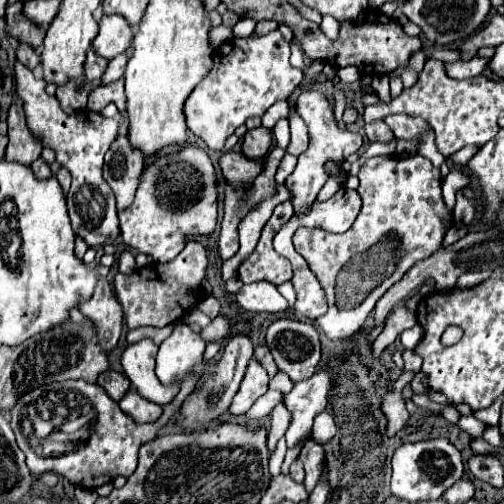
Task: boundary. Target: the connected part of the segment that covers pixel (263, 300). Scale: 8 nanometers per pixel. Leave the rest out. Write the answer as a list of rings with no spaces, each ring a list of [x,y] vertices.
[[[254,282],[242,286],[236,294],[236,302],[244,310],[252,312],[280,312],[288,308],[286,298],[270,282]]]

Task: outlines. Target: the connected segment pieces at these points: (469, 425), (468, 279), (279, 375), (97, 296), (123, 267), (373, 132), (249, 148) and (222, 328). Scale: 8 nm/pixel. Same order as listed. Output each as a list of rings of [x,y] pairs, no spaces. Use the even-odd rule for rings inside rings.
[[[460,416],[460,420],[456,422],[456,426],[458,428],[462,428],[462,430],[466,430],[470,436],[474,436],[474,438],[478,438],[478,436],[482,436],[482,428],[484,428],[484,424],[480,422],[480,420],[476,420],[474,416]]]
[[[486,270],[486,272],[468,272],[468,274],[462,274],[458,278],[458,284],[456,286],[474,286],[474,284],[480,284],[480,282],[488,280],[490,276],[492,276],[490,270]]]
[[[278,370],[276,372],[276,376],[274,378],[270,378],[270,388],[272,390],[278,390],[278,392],[282,392],[282,394],[286,394],[286,392],[290,392],[292,390],[292,380],[288,378],[288,374],[286,372],[282,372],[282,370]]]
[[[98,278],[98,286],[90,302],[82,302],[80,312],[94,320],[98,326],[98,340],[104,350],[112,350],[122,332],[122,306],[114,296],[114,290],[106,278]]]
[[[122,252],[120,258],[118,258],[118,268],[122,274],[132,274],[136,270],[136,262],[134,262],[134,256],[130,252]]]
[[[374,120],[374,122],[366,124],[366,136],[368,136],[370,142],[390,142],[390,140],[394,140],[394,134],[386,126],[384,120]]]
[[[260,126],[260,128],[254,128],[254,130],[248,130],[246,136],[244,136],[244,144],[242,144],[242,152],[252,158],[252,160],[258,160],[258,158],[264,158],[268,154],[272,146],[272,134],[268,128]]]
[[[218,316],[218,318],[212,320],[212,322],[204,328],[204,332],[200,332],[200,334],[202,334],[204,340],[216,342],[216,340],[222,340],[222,338],[226,336],[226,332],[228,332],[228,320],[226,320],[224,316]]]

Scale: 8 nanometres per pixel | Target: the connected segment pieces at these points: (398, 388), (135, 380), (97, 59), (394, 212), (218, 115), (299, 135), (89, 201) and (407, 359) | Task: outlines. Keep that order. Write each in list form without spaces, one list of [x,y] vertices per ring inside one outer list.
[[[404,372],[400,374],[400,378],[392,384],[392,390],[382,398],[382,412],[386,414],[386,422],[388,422],[388,432],[392,436],[396,436],[408,422],[410,414],[404,406],[404,398],[402,398],[402,388],[412,380],[412,372]]]
[[[140,340],[136,344],[130,344],[122,354],[122,366],[132,386],[138,390],[138,394],[142,394],[142,398],[166,406],[174,400],[180,386],[176,382],[170,386],[162,386],[162,382],[158,382],[154,374],[156,352],[158,346],[152,340]]]
[[[90,48],[88,54],[86,54],[86,62],[84,62],[84,74],[86,74],[86,78],[98,84],[98,80],[102,78],[102,72],[106,70],[106,66],[108,66],[108,60],[102,58],[102,56],[98,56],[98,54]]]
[[[420,154],[414,156],[376,156],[368,158],[358,172],[360,186],[358,194],[362,198],[362,210],[350,230],[344,234],[332,234],[322,228],[298,228],[294,234],[296,250],[306,258],[312,272],[316,274],[318,282],[322,284],[326,298],[328,298],[328,312],[316,320],[316,324],[326,332],[330,340],[354,336],[360,326],[364,324],[366,316],[374,310],[376,302],[382,294],[394,286],[402,276],[422,258],[428,258],[432,252],[442,248],[442,240],[446,230],[450,228],[450,210],[444,206],[442,198],[442,178],[440,170],[432,166],[430,160],[422,158]]]
[[[280,30],[266,36],[232,38],[214,50],[212,60],[212,70],[184,102],[188,130],[212,150],[222,150],[226,138],[248,118],[262,116],[278,100],[288,100],[304,78],[302,70],[290,64],[290,46]]]
[[[292,98],[288,100],[288,104],[290,104],[290,116],[288,116],[288,120],[290,120],[292,140],[290,140],[290,146],[286,148],[286,152],[292,154],[292,156],[298,156],[298,154],[302,154],[302,152],[306,150],[306,146],[308,146],[308,130],[306,130],[304,120],[296,114],[296,104],[294,104]]]
[[[16,62],[16,96],[24,100],[24,110],[30,130],[42,140],[44,146],[56,150],[56,160],[60,166],[68,168],[72,174],[72,188],[66,196],[68,214],[72,220],[74,234],[80,236],[88,246],[104,246],[114,242],[120,234],[116,202],[110,186],[102,178],[102,158],[116,138],[118,122],[114,118],[104,118],[100,114],[84,110],[78,114],[66,114],[58,106],[56,96],[50,96],[44,88],[46,82],[28,70],[22,62]]]
[[[404,350],[404,371],[419,373],[422,366],[422,358],[418,358],[412,350]]]

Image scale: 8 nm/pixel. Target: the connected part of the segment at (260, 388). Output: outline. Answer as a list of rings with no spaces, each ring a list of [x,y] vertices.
[[[250,360],[246,376],[240,384],[240,390],[234,396],[234,402],[230,406],[232,414],[246,414],[246,410],[250,410],[250,406],[268,390],[268,374],[262,368],[262,364],[258,364],[258,360]]]

